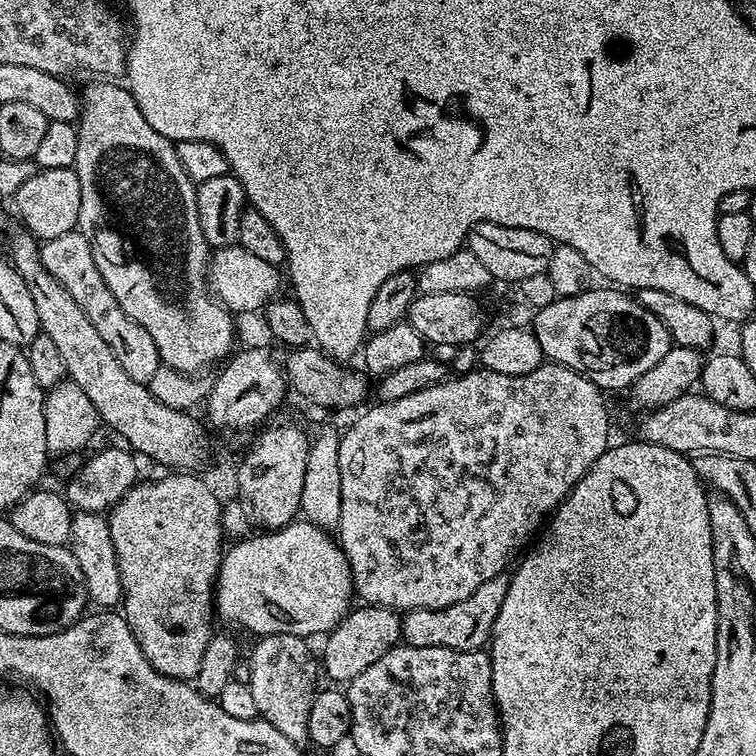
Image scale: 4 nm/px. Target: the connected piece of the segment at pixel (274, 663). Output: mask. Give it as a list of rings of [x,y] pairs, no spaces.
[[[270,634],[259,637],[255,643],[252,655],[247,657],[250,664],[248,685],[260,711],[259,719],[270,722],[270,726],[275,726],[277,730],[282,730],[282,734],[286,734],[290,742],[307,745],[310,706],[318,691],[318,660],[317,657],[316,660],[312,657],[312,652],[308,649],[309,641],[294,634]]]

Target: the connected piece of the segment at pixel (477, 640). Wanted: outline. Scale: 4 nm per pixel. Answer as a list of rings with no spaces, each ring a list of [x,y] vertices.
[[[507,575],[490,578],[490,582],[482,582],[482,586],[478,586],[478,590],[470,594],[470,598],[462,598],[462,602],[445,608],[407,609],[400,623],[403,643],[410,646],[442,646],[463,652],[481,651],[492,639],[494,622],[498,618],[498,610],[502,610],[508,581]]]

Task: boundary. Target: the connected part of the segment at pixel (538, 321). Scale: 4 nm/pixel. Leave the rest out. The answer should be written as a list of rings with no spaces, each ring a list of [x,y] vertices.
[[[593,286],[577,296],[561,296],[550,302],[550,306],[535,309],[533,316],[536,317],[530,322],[530,329],[537,336],[545,357],[551,363],[582,373],[602,390],[627,389],[674,347],[672,336],[660,319],[646,310],[646,306],[642,306],[635,295],[616,286],[604,287],[608,288]]]

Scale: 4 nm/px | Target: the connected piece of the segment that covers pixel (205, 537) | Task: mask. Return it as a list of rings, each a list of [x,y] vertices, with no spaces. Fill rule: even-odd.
[[[183,471],[164,475],[149,484],[135,483],[113,505],[106,519],[120,571],[124,621],[130,626],[146,662],[150,662],[158,674],[192,682],[198,674],[202,654],[214,635],[214,589],[226,551],[222,503],[199,475]]]

